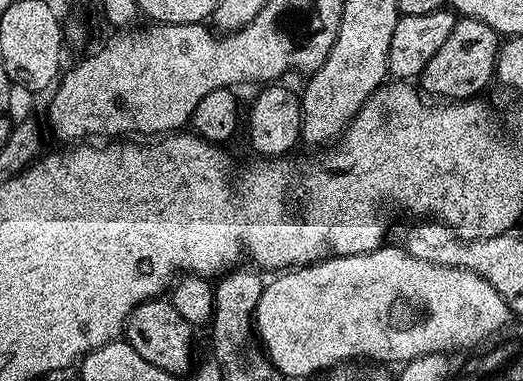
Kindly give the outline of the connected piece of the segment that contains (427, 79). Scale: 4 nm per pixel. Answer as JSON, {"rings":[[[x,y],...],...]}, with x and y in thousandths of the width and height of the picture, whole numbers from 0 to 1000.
{"rings":[[[876,45],[862,89],[849,108],[801,197],[803,234],[815,249],[830,247],[836,262],[904,262],[937,213],[946,205],[954,92],[914,47]]]}

